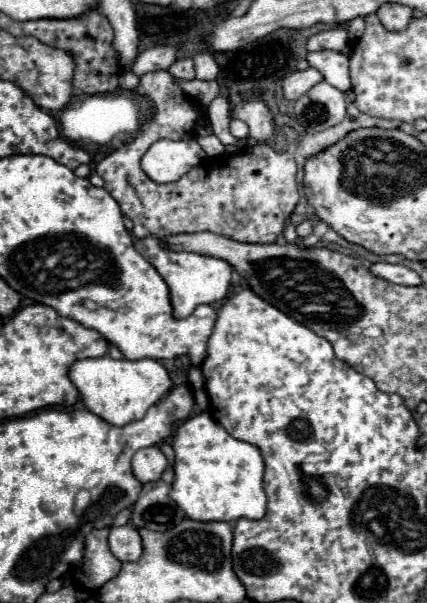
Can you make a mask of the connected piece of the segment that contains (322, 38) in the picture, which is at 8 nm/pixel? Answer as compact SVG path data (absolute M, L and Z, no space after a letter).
M332 28L332 30L324 30L324 32L318 32L318 34L310 36L306 48L310 52L314 52L314 50L336 50L336 52L342 52L346 44L348 44L346 30Z

